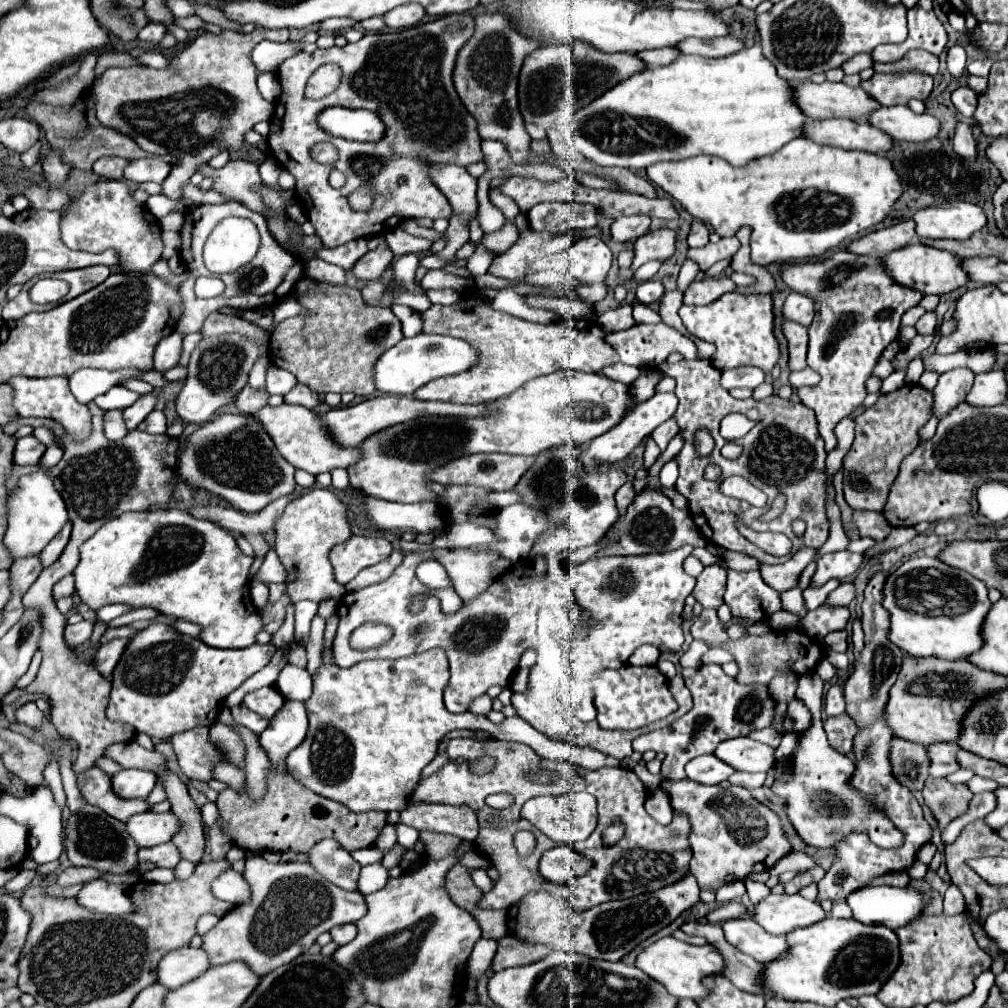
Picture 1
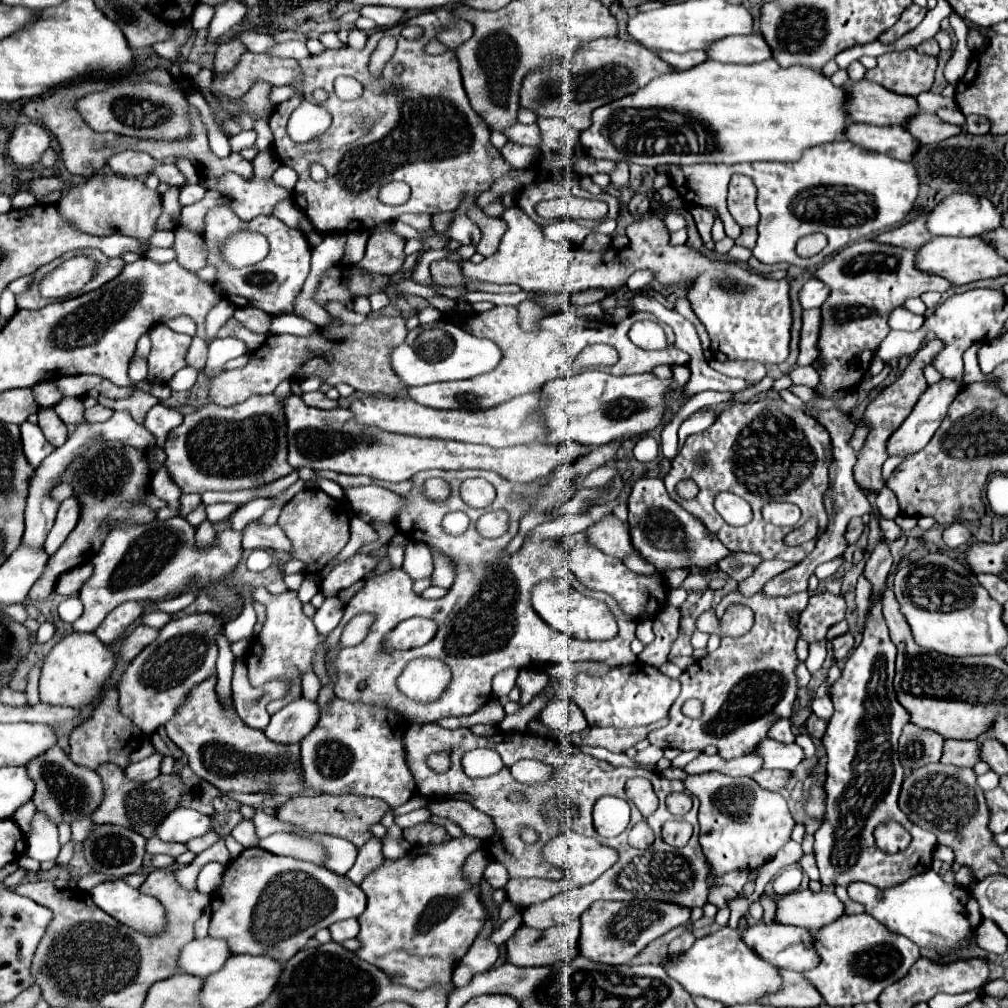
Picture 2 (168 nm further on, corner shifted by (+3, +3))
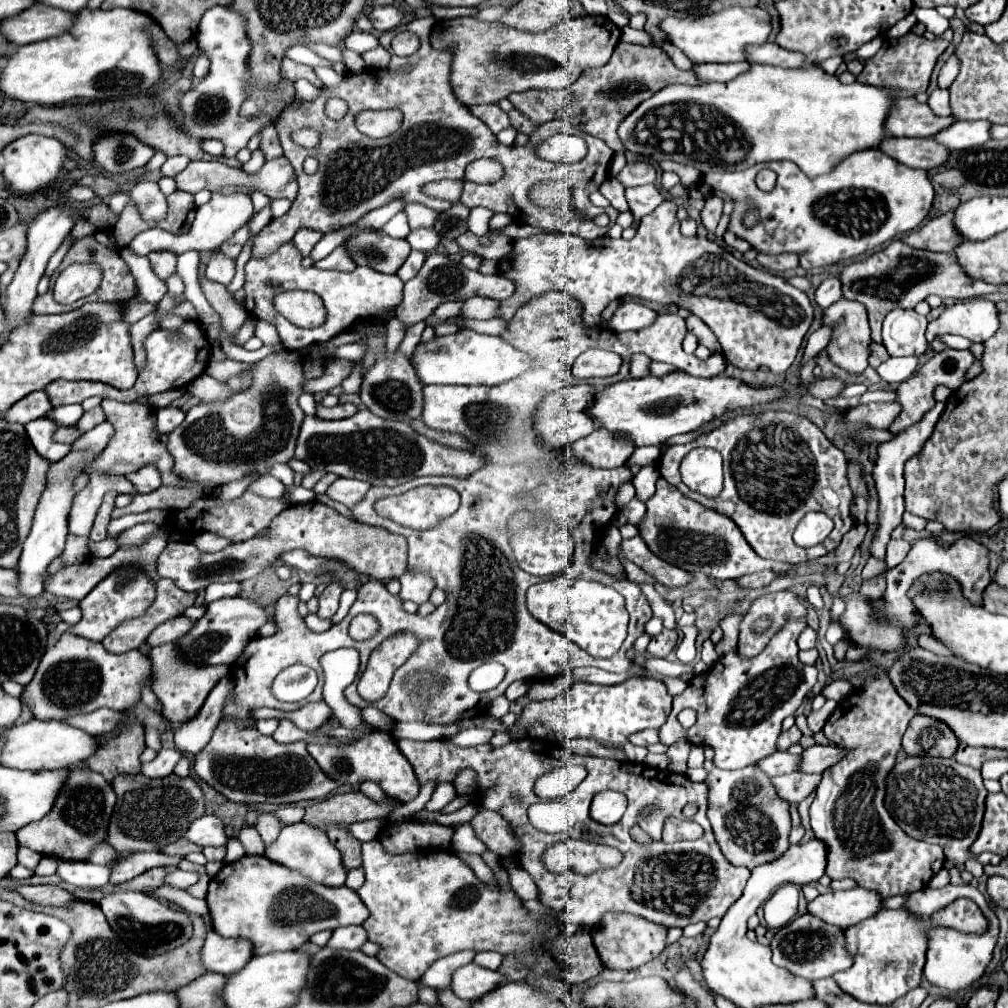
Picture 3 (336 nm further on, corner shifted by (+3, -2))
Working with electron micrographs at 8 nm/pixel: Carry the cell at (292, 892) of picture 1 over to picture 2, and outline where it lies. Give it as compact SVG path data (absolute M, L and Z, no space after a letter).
M261 847L245 849L233 863L227 865L223 875L223 883L211 895L211 923L209 937L225 939L231 953L247 953L247 955L265 955L275 961L289 961L305 943L323 927L329 927L337 921L359 917L365 911L367 897L359 885L341 877L325 867L317 867L307 861L299 861L293 857L273 855L263 851Z

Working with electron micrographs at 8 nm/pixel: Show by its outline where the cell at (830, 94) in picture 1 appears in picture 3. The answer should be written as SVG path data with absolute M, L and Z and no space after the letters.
M899 98L889 114L887 128L893 136L935 136L953 122L957 122L953 114L943 118L915 98Z

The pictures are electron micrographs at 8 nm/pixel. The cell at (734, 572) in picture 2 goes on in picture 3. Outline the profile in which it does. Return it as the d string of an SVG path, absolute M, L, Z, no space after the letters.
M761 572L761 574L755 574L755 576L739 578L737 582L739 582L743 588L763 588L763 586L769 586L775 578L777 578L775 572Z

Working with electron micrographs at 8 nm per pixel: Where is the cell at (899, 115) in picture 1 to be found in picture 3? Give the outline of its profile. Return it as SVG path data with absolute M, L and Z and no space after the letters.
M961 120L937 134L937 142L945 144L949 150L969 150L979 148L991 140L991 122L987 120Z

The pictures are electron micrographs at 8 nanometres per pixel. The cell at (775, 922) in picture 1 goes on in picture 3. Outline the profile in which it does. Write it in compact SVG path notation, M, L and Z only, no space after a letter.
M851 888L843 892L827 892L809 902L809 912L819 916L825 922L833 922L837 926L855 926L857 922L871 918L883 908L883 898L875 890Z

